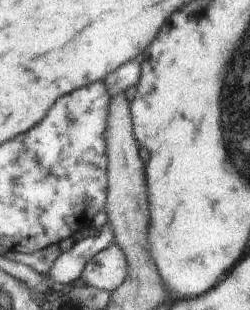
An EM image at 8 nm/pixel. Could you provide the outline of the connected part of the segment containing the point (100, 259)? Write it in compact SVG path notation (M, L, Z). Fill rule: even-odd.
M113 242L105 250L93 255L80 279L85 285L113 292L125 280L127 267L125 253Z

